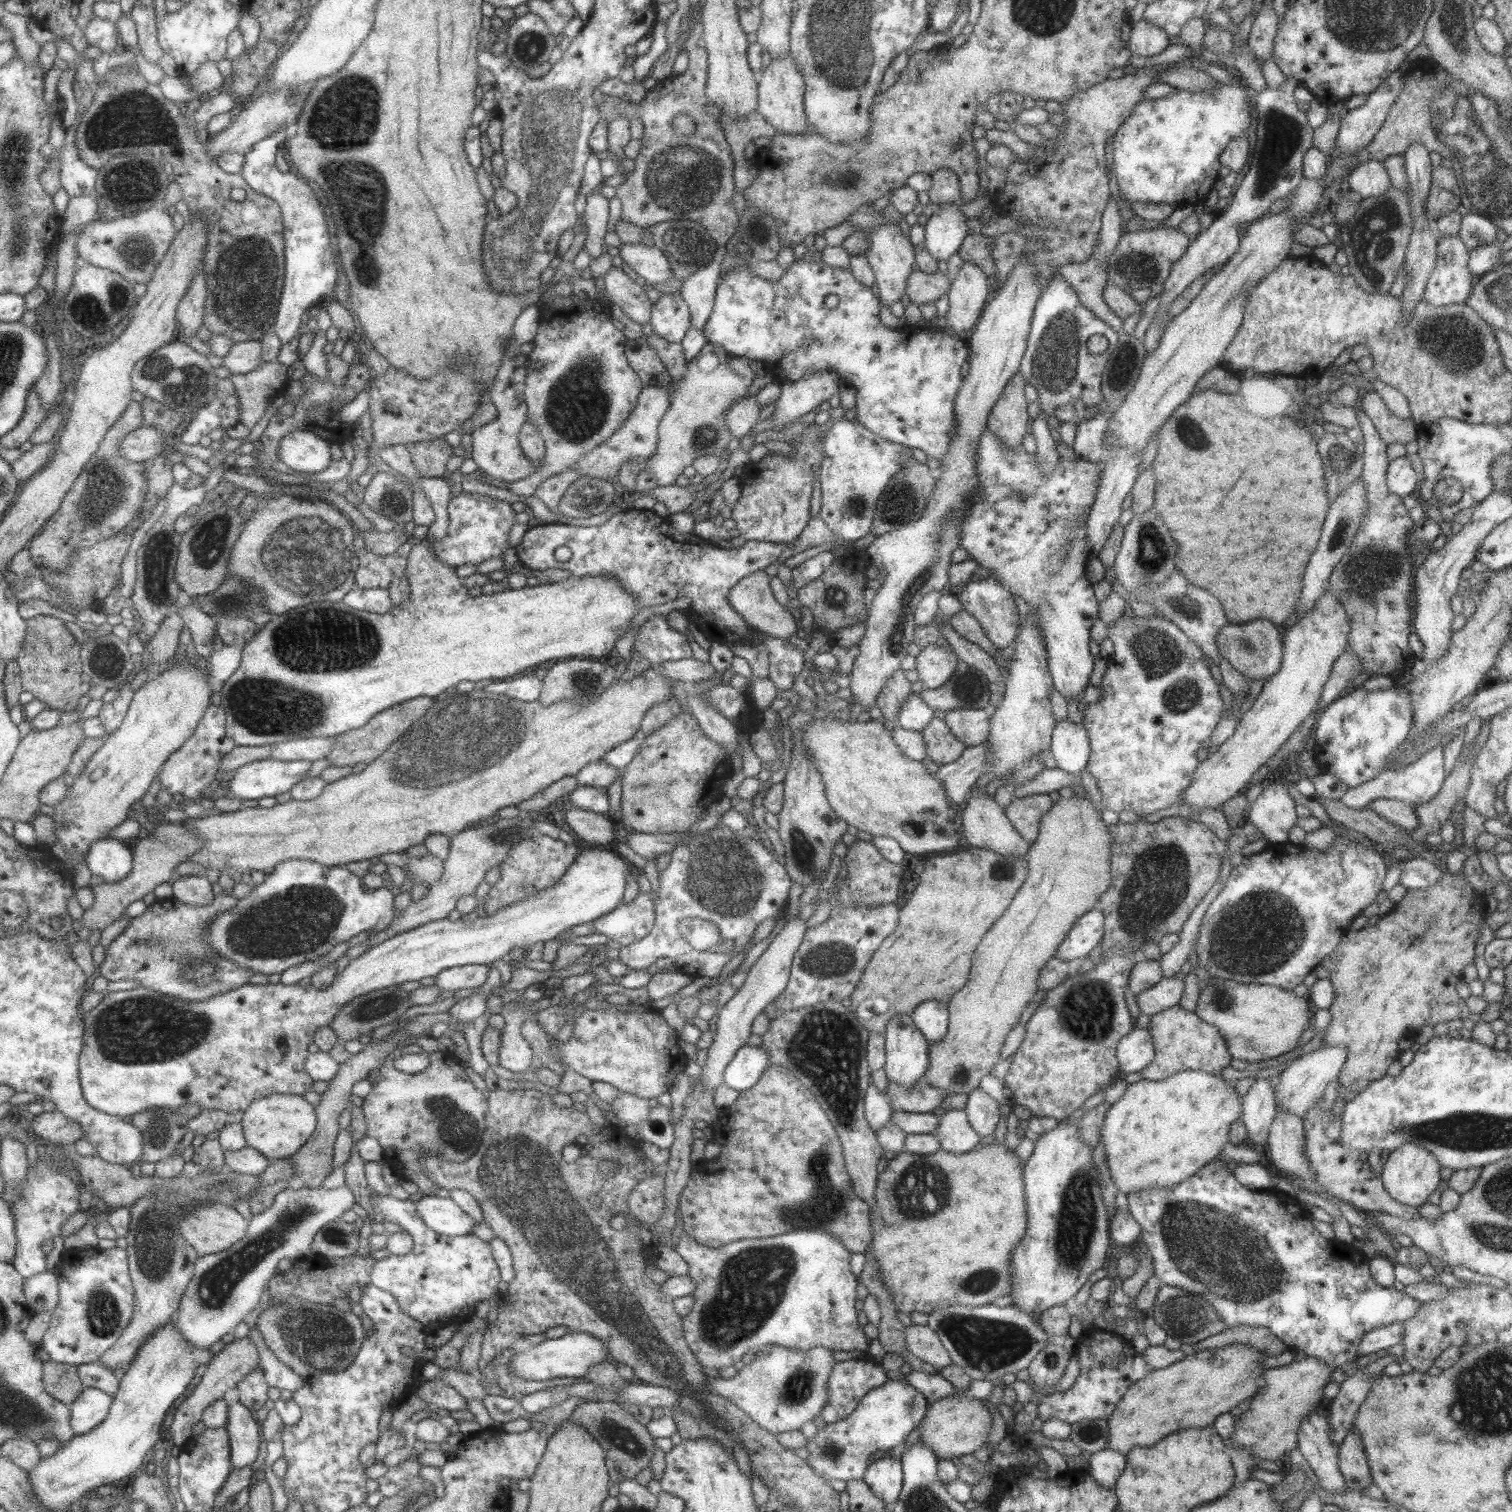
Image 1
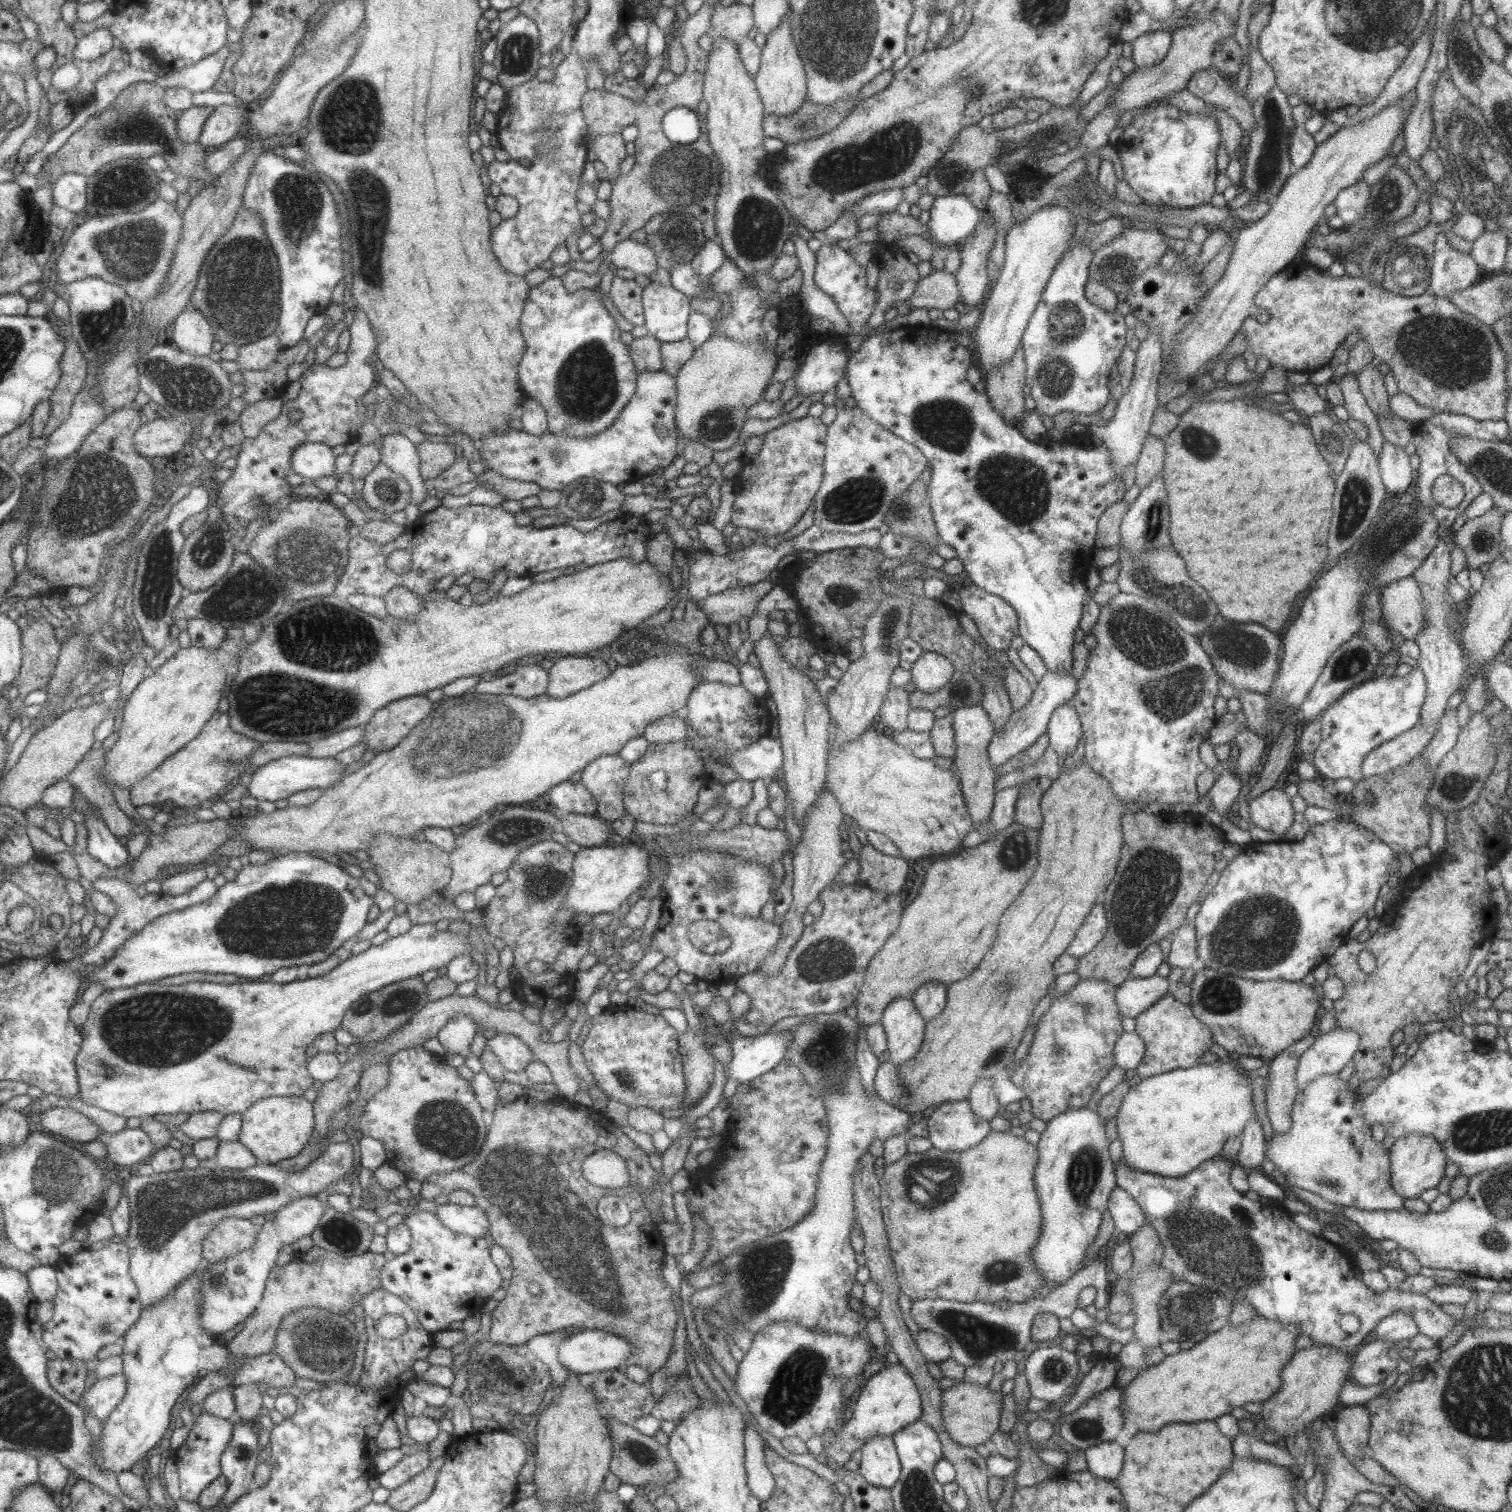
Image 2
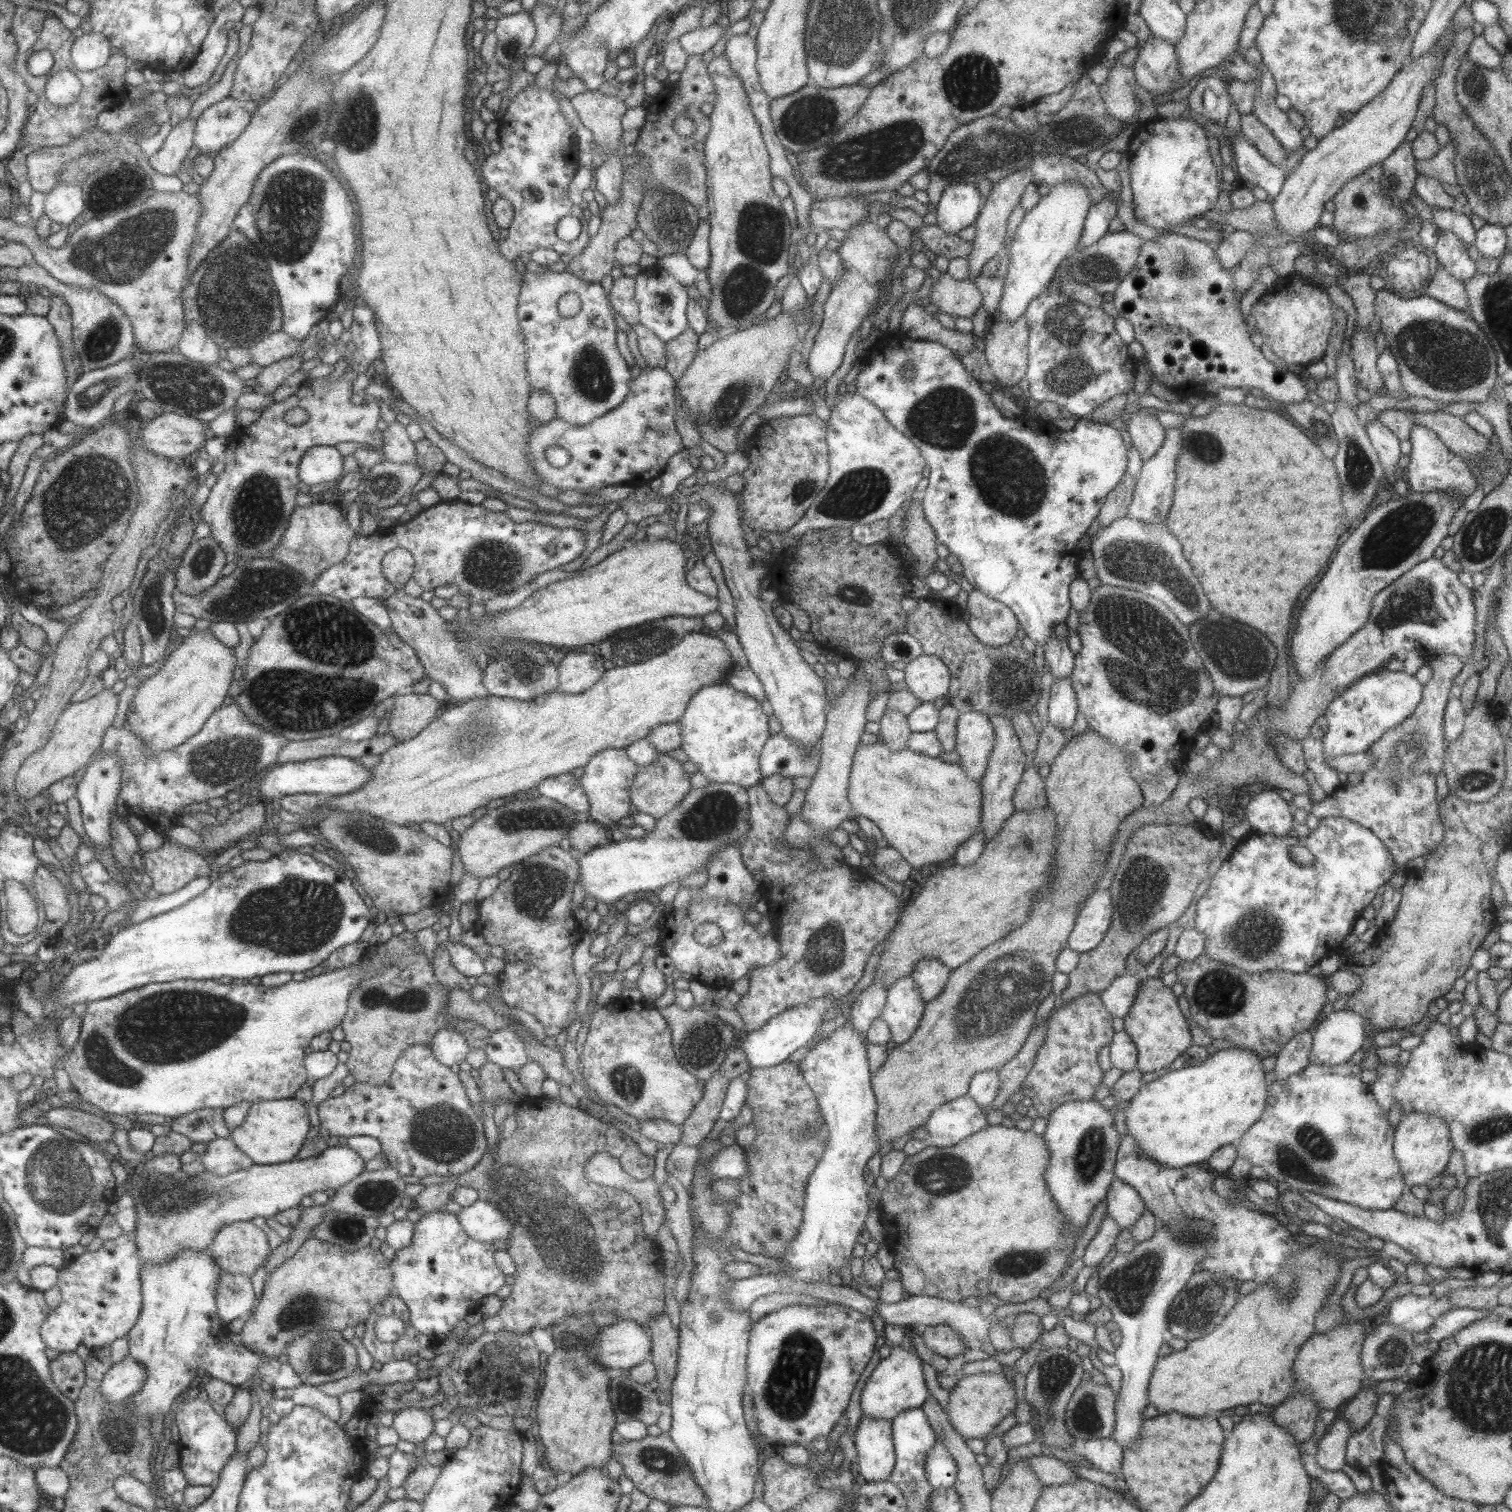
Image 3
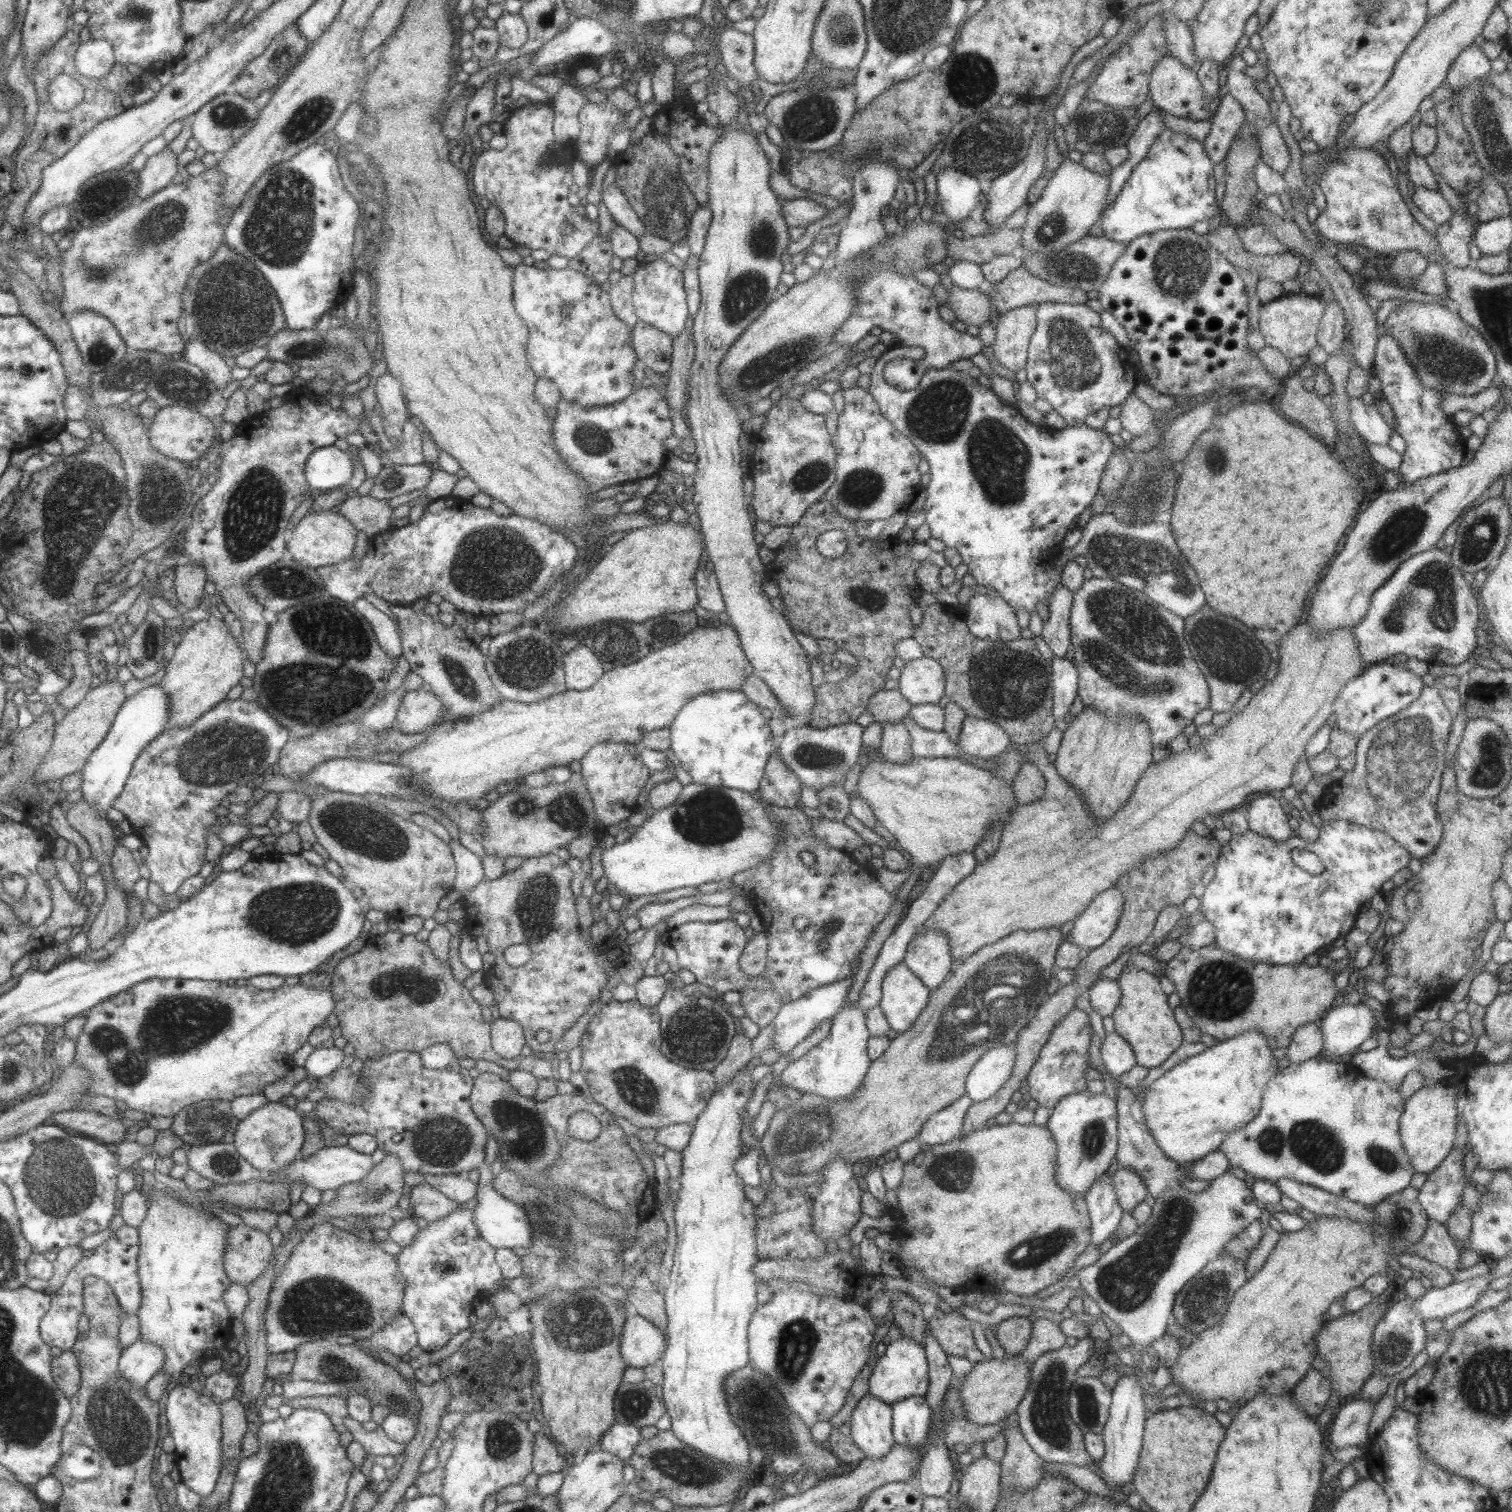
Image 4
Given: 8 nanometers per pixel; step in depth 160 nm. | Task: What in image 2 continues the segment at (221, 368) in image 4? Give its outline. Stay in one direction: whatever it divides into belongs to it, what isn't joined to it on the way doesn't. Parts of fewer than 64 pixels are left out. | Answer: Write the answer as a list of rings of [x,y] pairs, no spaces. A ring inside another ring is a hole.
[[[188,308],[175,320],[172,339],[173,345],[183,352],[207,357],[214,341],[211,322],[201,311]]]

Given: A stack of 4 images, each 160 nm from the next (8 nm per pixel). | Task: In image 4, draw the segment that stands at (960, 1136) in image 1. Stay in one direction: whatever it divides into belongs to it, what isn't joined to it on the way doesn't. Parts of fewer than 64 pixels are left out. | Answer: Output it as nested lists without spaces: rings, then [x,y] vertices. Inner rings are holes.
[[[964,1093],[963,1096],[954,1100],[949,1106],[932,1114],[919,1130],[916,1138],[920,1142],[935,1146],[945,1144],[950,1140],[959,1138],[959,1129],[964,1114],[971,1106],[972,1100]]]

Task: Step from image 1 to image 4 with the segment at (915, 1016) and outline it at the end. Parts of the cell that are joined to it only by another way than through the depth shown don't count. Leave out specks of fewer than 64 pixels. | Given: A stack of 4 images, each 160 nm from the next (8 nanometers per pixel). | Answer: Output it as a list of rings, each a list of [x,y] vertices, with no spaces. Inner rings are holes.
[[[933,929],[918,930],[913,935],[902,961],[929,990],[945,980],[955,963],[947,935]]]

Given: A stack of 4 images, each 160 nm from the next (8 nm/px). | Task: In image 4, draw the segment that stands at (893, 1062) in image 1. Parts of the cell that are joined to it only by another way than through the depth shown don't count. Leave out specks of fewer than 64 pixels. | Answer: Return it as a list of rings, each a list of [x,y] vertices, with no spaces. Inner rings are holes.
[[[903,961],[885,971],[880,987],[878,1005],[888,1026],[897,1034],[906,1032],[927,1004],[930,990]]]

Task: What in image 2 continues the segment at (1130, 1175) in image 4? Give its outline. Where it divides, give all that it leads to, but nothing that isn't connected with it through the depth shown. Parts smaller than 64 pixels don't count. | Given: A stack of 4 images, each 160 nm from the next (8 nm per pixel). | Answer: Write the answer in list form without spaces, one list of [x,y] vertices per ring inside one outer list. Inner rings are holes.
[[[1117,1186],[1109,1193],[1106,1209],[1118,1233],[1133,1235],[1146,1224],[1140,1206],[1128,1192]]]

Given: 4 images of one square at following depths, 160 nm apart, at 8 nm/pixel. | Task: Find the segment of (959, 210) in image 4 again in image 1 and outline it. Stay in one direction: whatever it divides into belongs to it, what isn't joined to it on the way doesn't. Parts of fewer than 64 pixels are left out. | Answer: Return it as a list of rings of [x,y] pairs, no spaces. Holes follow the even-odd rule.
[[[944,203],[934,208],[924,225],[924,241],[922,244],[928,250],[928,253],[933,258],[936,258],[936,261],[946,261],[946,258],[957,252],[965,235],[967,235],[967,224],[965,221],[968,218],[957,210],[953,203]]]

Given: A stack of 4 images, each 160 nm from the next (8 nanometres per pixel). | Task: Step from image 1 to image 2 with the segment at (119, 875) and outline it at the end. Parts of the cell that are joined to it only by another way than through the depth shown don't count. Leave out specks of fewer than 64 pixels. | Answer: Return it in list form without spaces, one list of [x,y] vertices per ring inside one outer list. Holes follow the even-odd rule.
[[[91,812],[84,825],[88,830],[87,851],[95,860],[111,869],[131,865],[133,857],[125,842],[113,834],[101,815]]]

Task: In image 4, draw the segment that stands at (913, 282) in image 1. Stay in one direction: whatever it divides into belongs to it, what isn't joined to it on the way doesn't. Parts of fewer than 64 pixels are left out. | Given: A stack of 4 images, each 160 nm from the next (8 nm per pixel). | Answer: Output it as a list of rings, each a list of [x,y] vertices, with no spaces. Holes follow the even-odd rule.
[[[952,284],[947,290],[947,307],[965,325],[981,327],[989,321],[990,301],[982,289],[962,290]]]

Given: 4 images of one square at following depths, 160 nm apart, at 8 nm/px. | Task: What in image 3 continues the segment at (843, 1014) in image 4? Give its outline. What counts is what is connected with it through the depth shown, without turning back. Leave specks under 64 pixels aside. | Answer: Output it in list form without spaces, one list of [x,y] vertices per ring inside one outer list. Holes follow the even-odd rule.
[[[851,1026],[839,1027],[808,1049],[796,1063],[798,1072],[815,1095],[828,1130],[828,1141],[807,1178],[801,1227],[785,1253],[774,1258],[787,1270],[772,1273],[764,1270],[759,1274],[775,1274],[779,1278],[791,1278],[791,1282],[820,1283],[827,1281],[831,1270],[838,1274],[842,1266],[849,1266],[853,1246],[869,1211],[866,1164],[881,1144],[874,1135],[876,1100],[870,1085],[865,1045],[864,1038]]]

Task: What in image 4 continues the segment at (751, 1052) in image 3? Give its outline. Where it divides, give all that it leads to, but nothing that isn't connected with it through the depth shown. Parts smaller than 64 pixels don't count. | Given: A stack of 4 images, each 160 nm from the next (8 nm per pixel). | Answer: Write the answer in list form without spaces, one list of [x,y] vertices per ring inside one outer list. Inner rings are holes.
[[[849,973],[837,982],[811,989],[801,998],[783,1004],[775,1015],[773,1021],[774,1034],[771,1039],[771,1045],[768,1045],[767,1048],[775,1047],[781,1055],[784,1055],[803,1038],[809,1036],[821,1020],[831,1018],[839,1010],[839,1007],[845,1004],[851,980],[853,980],[853,974]]]

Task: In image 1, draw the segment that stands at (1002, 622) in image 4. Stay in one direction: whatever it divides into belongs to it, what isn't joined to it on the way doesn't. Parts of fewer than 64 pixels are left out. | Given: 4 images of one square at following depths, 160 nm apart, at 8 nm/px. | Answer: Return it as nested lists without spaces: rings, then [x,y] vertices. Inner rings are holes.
[[[992,576],[986,579],[976,578],[962,585],[962,590],[957,595],[960,605],[981,625],[985,636],[998,649],[1012,646],[1017,633],[1017,607],[1013,603],[1011,594],[998,580]]]

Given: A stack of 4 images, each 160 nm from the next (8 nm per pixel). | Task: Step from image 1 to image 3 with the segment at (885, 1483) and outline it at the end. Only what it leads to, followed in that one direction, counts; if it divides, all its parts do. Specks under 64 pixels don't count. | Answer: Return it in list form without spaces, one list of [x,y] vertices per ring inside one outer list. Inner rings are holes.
[[[862,1414],[853,1433],[853,1440],[856,1453],[858,1454],[853,1464],[856,1478],[865,1481],[887,1481],[894,1465],[891,1421]]]

